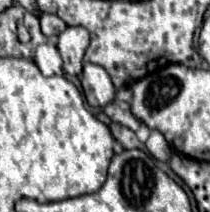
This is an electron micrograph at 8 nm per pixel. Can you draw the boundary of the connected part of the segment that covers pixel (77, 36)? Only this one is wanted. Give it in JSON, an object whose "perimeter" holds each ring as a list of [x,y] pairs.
{"perimeter":[[[67,26],[57,40],[57,48],[63,58],[63,70],[79,76],[83,70],[83,54],[87,50],[89,34],[81,26]]]}

